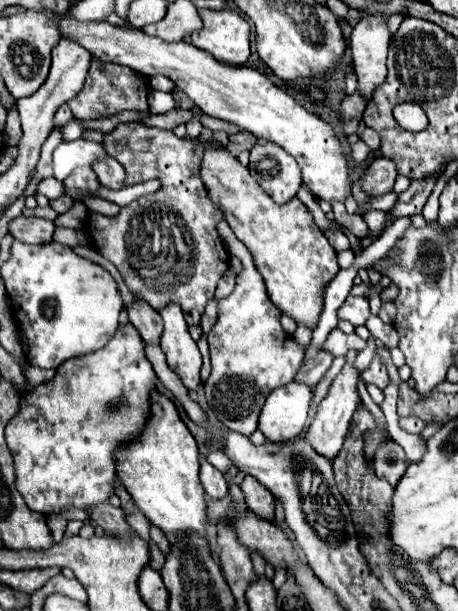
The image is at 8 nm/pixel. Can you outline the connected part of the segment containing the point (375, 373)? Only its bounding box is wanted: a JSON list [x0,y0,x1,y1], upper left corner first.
[360,355,388,390]

